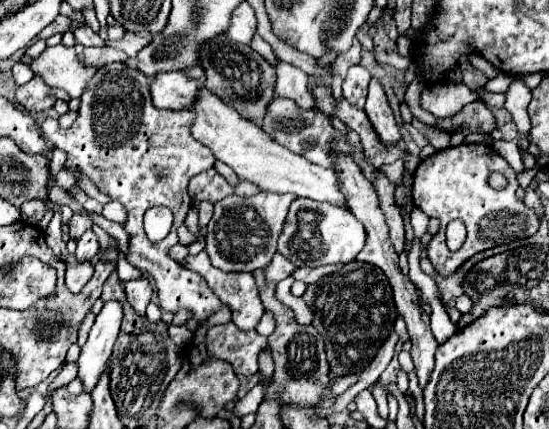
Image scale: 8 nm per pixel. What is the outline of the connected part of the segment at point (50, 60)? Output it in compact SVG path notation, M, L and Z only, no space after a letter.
M65 44L47 46L37 58L31 58L29 68L49 86L63 88L73 98L81 96L87 80L93 76L93 72L87 72L79 62L75 48L67 48Z

